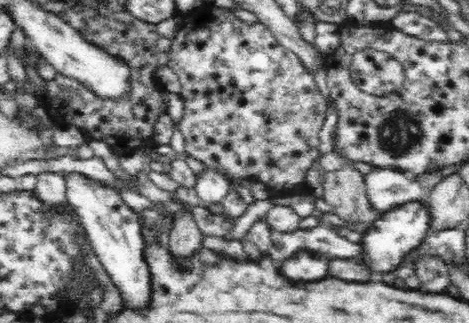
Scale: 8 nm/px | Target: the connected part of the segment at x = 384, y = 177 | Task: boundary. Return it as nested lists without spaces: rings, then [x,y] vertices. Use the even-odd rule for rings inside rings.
[[[373,166],[363,173],[364,183],[371,204],[381,211],[389,211],[409,200],[423,200],[422,185],[409,174],[395,168],[381,168]]]

